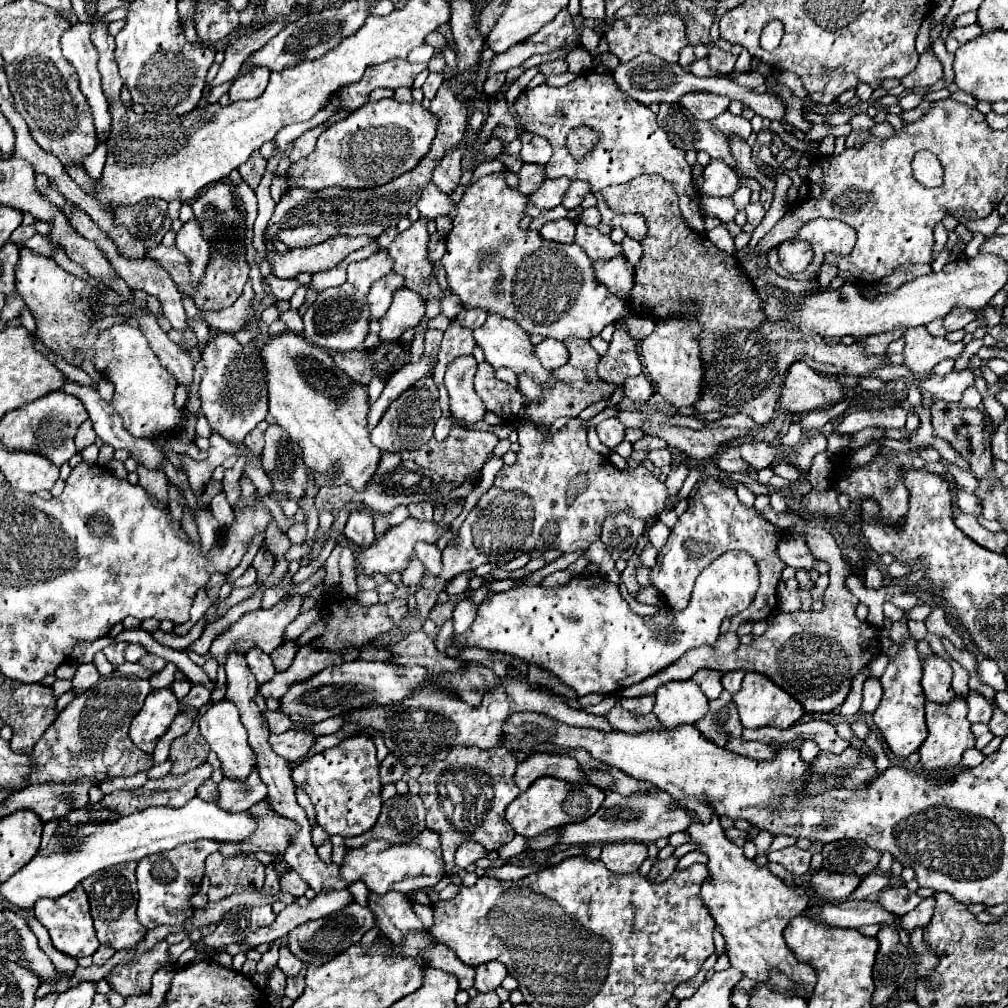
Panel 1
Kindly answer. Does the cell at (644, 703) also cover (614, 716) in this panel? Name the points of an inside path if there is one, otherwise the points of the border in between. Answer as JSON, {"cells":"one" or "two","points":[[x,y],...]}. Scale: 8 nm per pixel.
{"cells":"two","points":[[621,706],[622,708],[629,710],[630,712],[636,712],[636,714],[644,715],[652,713]]}

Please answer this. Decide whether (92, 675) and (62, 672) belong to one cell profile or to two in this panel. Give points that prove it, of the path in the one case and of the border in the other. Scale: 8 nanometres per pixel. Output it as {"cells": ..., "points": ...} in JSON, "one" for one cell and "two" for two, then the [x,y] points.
{"cells":"two","points":[[72,681],[72,678],[74,678],[74,676],[76,675],[79,665]]}

